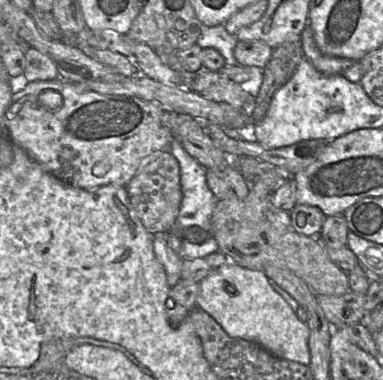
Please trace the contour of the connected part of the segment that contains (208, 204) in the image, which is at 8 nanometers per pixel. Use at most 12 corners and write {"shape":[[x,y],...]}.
{"shape":[[176,139],[180,211],[169,232],[184,259],[219,250],[211,222],[218,200],[207,169]]}

